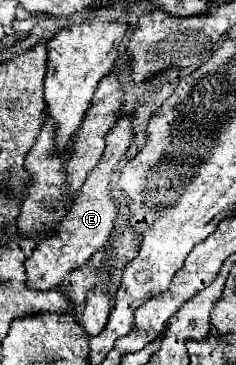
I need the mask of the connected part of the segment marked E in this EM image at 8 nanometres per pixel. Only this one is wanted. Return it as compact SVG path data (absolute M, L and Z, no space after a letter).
M122 113L122 117L116 121L116 125L106 135L106 151L98 165L88 173L86 183L82 185L82 193L74 201L70 215L62 221L62 229L56 237L48 237L36 245L32 255L26 259L26 275L28 275L28 287L32 289L52 289L60 287L64 277L84 265L98 249L104 247L108 241L114 221L118 217L118 201L110 193L110 181L114 167L128 155L128 149L134 145L134 131L132 131L132 115Z

